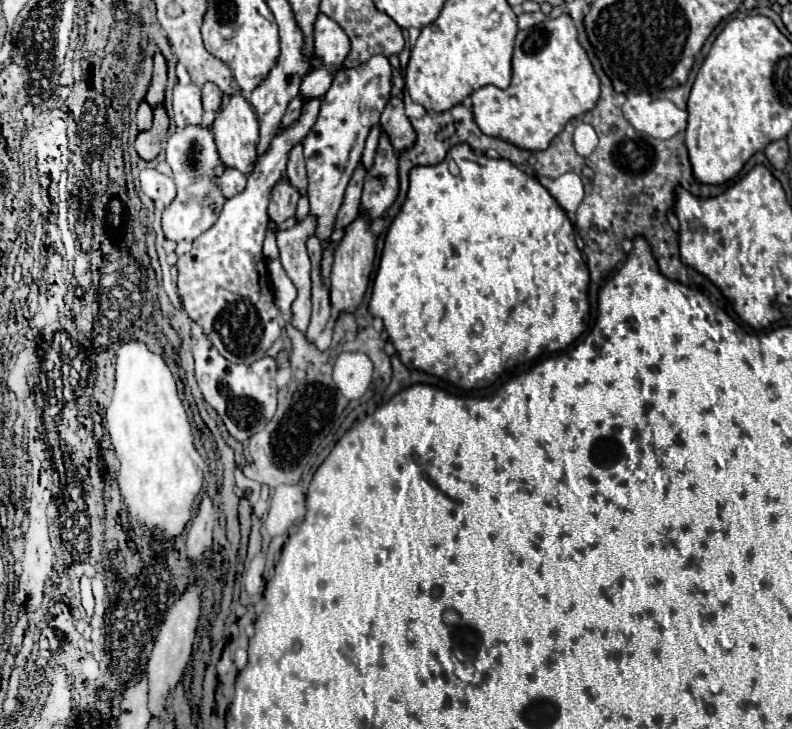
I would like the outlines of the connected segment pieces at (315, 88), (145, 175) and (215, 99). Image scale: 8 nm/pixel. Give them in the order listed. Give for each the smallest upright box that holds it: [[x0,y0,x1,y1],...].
[[283,65,333,125],[139,169,175,205],[201,83,223,111]]

